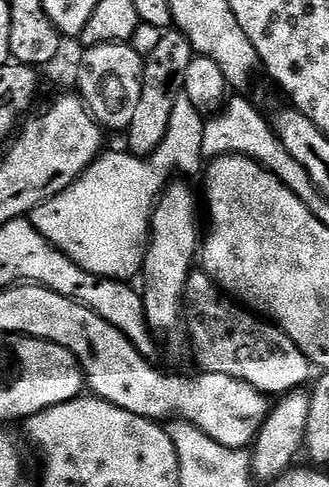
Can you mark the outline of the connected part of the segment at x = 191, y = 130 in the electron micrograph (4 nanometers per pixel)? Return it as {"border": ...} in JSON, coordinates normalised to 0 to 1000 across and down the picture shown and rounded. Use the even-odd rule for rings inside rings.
{"border":[[[553,187],[532,203],[511,265],[462,316],[444,322],[377,308],[371,308],[374,312],[310,312],[204,390],[137,411],[94,433],[91,456],[131,489],[255,556],[325,573],[407,575],[426,563],[441,517],[432,497],[450,489],[453,450],[489,394],[529,366],[526,355],[538,347],[581,359],[614,353],[623,324],[614,318],[611,300],[623,251],[620,234],[581,211],[571,195]]]}

